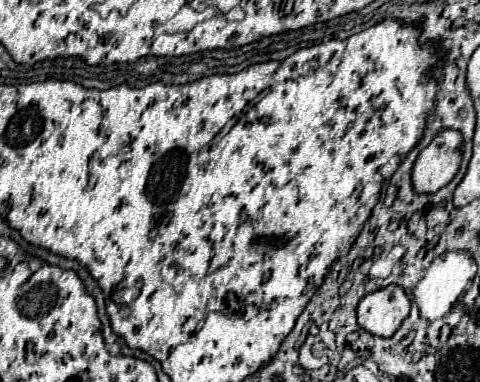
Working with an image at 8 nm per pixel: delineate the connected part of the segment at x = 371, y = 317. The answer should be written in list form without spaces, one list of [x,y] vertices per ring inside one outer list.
[[[386,286],[366,294],[358,304],[358,324],[380,338],[394,336],[410,312],[410,300],[400,286]]]

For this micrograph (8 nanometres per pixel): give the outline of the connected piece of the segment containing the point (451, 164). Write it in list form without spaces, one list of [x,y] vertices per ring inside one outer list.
[[[456,130],[440,132],[428,148],[424,148],[412,170],[412,184],[418,194],[434,194],[454,180],[462,162],[462,136]]]

